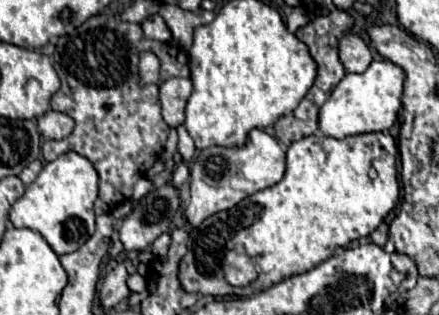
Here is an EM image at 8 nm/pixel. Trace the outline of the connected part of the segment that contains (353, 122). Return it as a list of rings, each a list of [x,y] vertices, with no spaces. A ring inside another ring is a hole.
[[[389,60],[371,62],[367,72],[363,74],[345,74],[345,78],[333,90],[331,98],[321,106],[319,112],[321,132],[333,138],[345,138],[365,132],[389,132],[401,108],[403,82],[405,82],[403,68]]]

